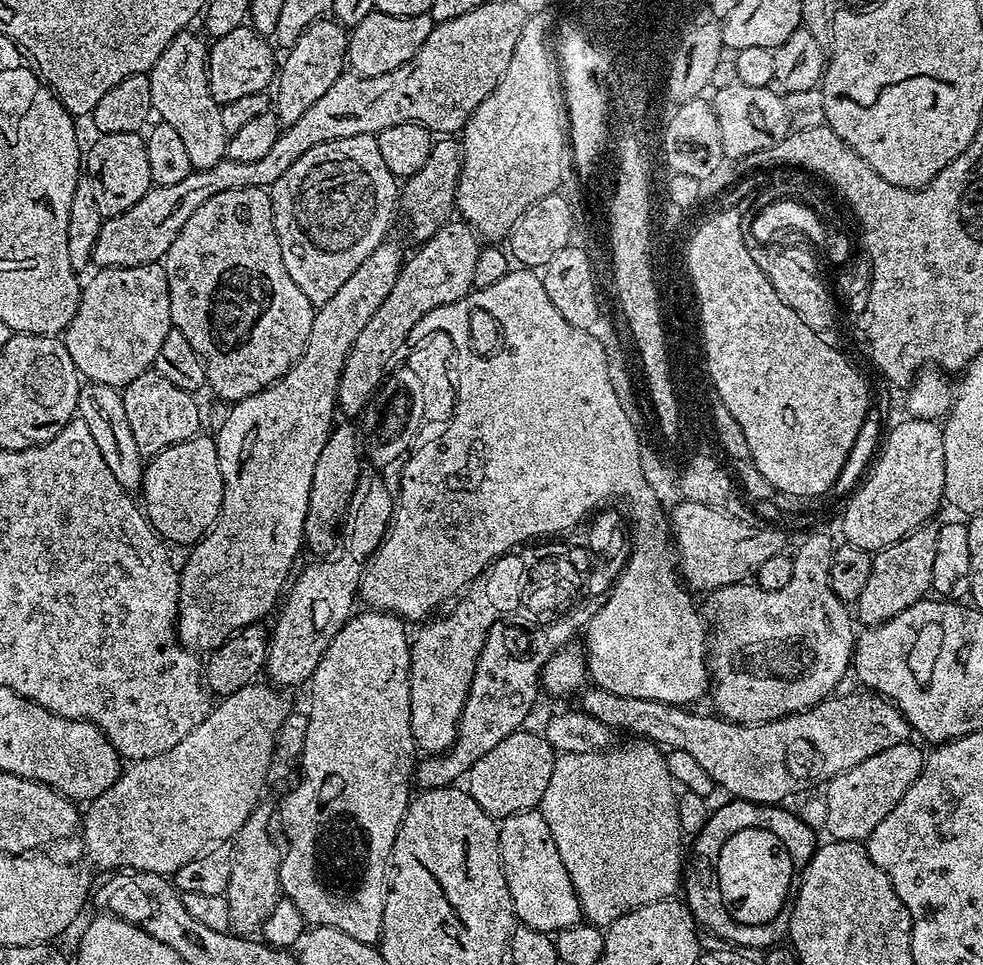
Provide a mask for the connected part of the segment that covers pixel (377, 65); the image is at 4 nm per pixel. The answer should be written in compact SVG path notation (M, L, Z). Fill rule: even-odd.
M372 11L362 22L351 25L348 33L347 67L358 76L377 76L390 74L390 70L398 70L418 50L422 50L422 42L430 38L430 30L434 26L431 15L395 16L385 12Z

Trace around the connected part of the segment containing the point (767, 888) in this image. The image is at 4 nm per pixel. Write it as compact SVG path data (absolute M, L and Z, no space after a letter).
M747 828L738 830L738 834L730 834L730 838L726 838L726 846L722 846L715 862L723 911L735 923L737 920L744 924L745 929L759 929L762 924L778 919L780 911L781 916L785 911L794 888L792 860L793 853L786 850L784 840L770 830Z

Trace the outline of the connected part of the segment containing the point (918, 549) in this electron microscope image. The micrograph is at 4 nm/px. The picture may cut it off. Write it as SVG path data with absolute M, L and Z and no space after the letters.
M935 523L923 524L921 528L903 536L888 548L882 548L872 558L872 573L862 586L862 594L854 602L854 612L864 626L885 624L902 610L914 606L929 595L932 587L934 553L938 546L938 527Z

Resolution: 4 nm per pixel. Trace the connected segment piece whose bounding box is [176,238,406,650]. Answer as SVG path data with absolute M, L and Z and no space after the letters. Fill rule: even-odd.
M392 239L383 240L374 254L365 258L362 266L358 266L358 270L346 278L338 294L315 309L308 345L291 370L275 380L269 388L263 388L258 394L250 394L250 398L235 401L228 409L226 422L215 433L224 497L215 524L209 528L207 536L191 545L189 552L192 553L184 568L182 564L179 569L180 615L176 618L176 634L184 647L211 650L222 646L246 626L263 621L263 616L272 607L272 611L277 607L293 575L292 563L300 547L303 549L306 544L304 523L310 506L314 465L334 427L332 411L335 413L338 408L338 382L342 378L346 358L354 346L354 338L358 338L362 326L366 326L378 306L382 306L386 294L394 290L394 282L398 282L398 274L404 267L406 251L398 241Z

